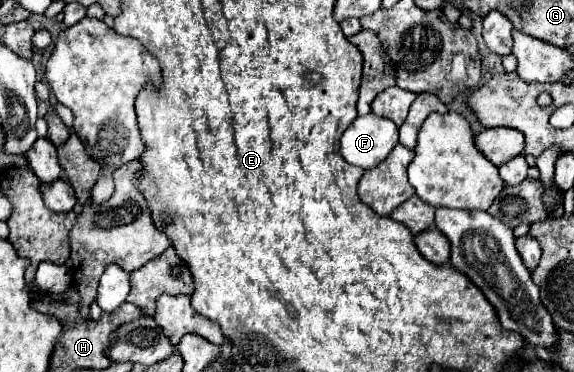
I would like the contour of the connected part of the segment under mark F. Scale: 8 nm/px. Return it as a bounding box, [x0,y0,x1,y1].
[340,114,398,170]

